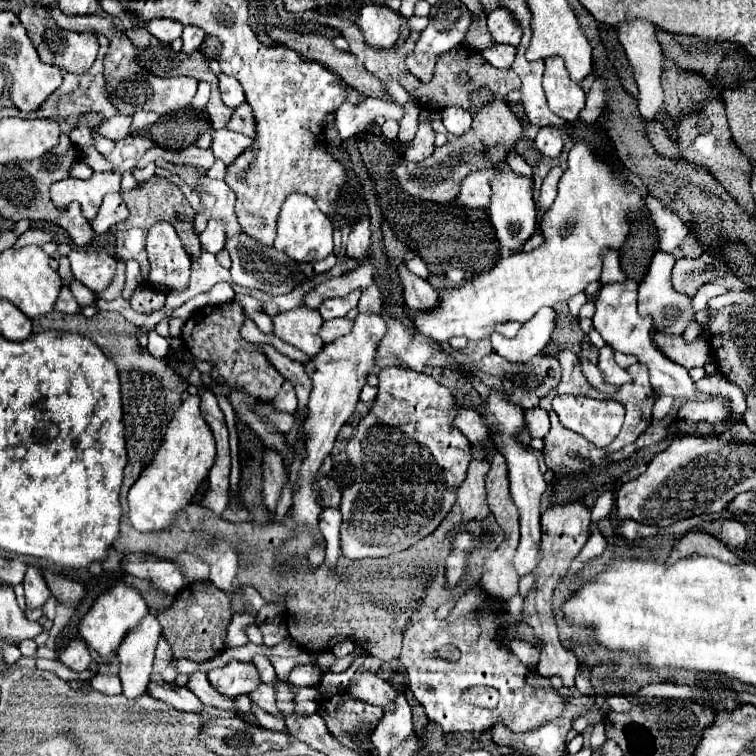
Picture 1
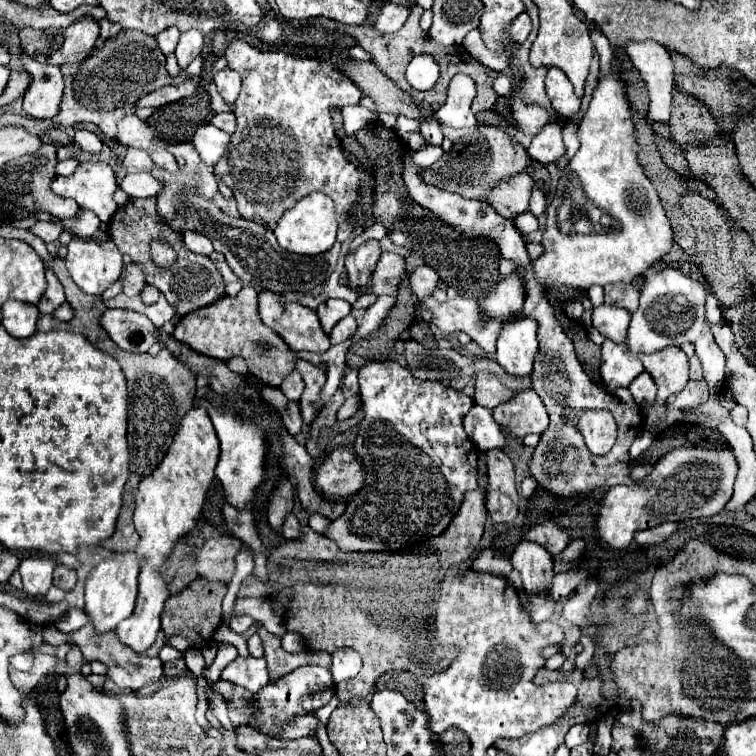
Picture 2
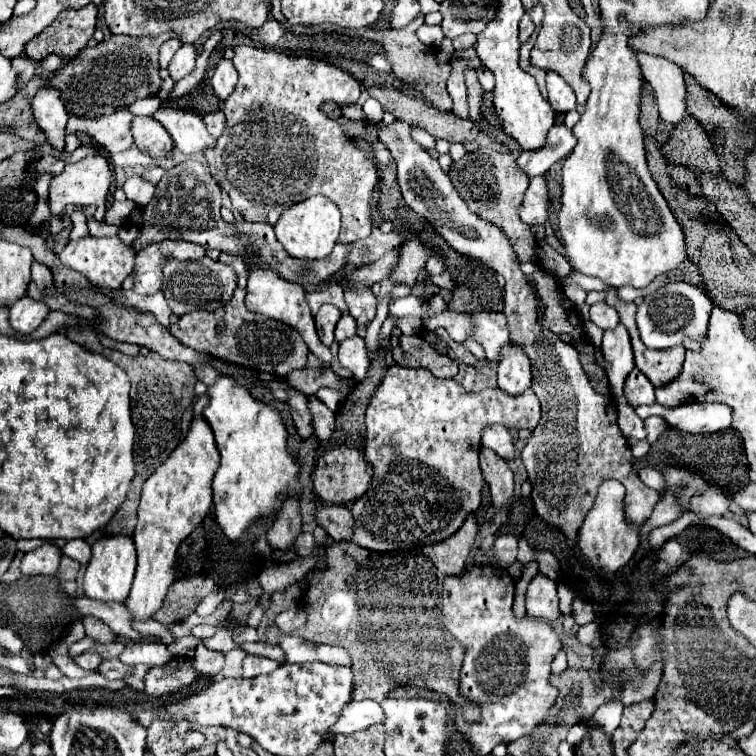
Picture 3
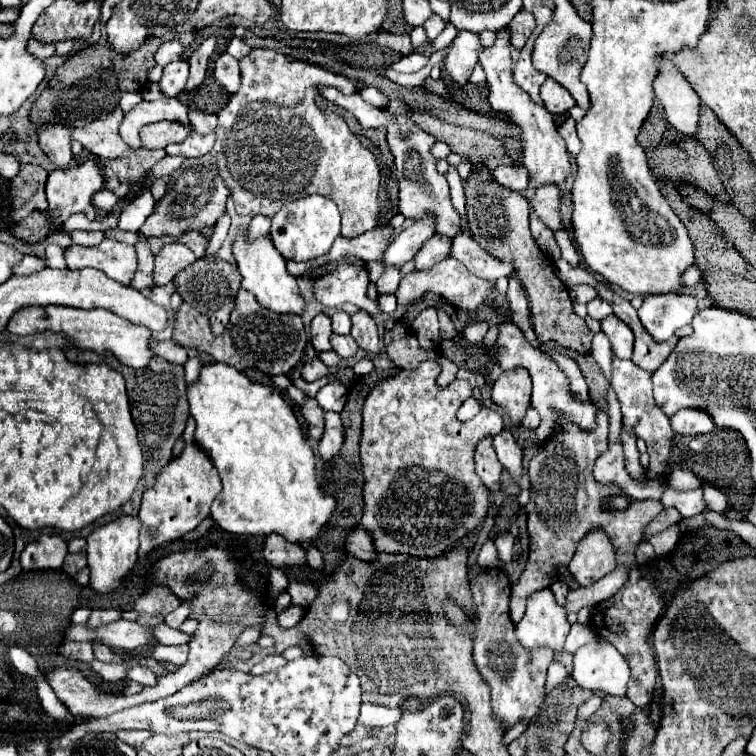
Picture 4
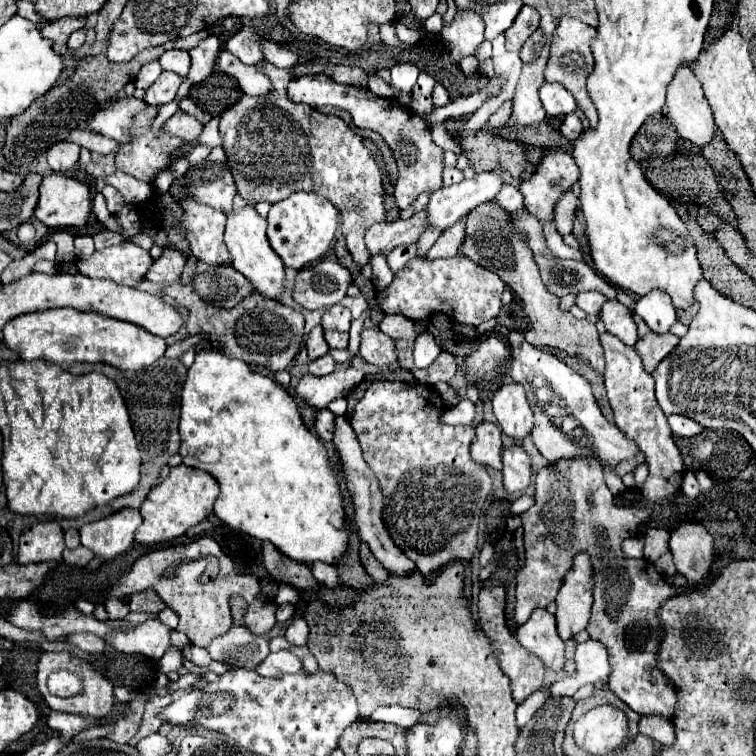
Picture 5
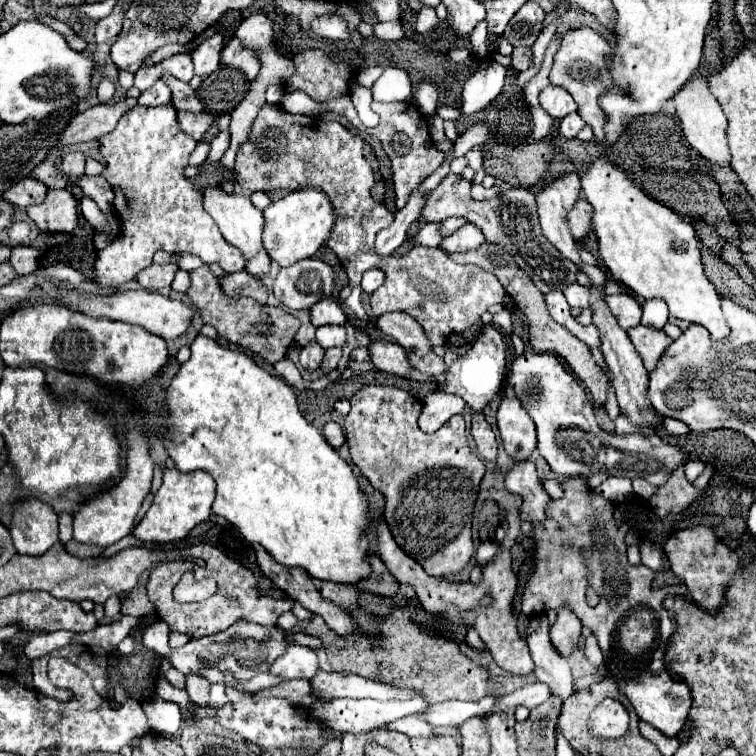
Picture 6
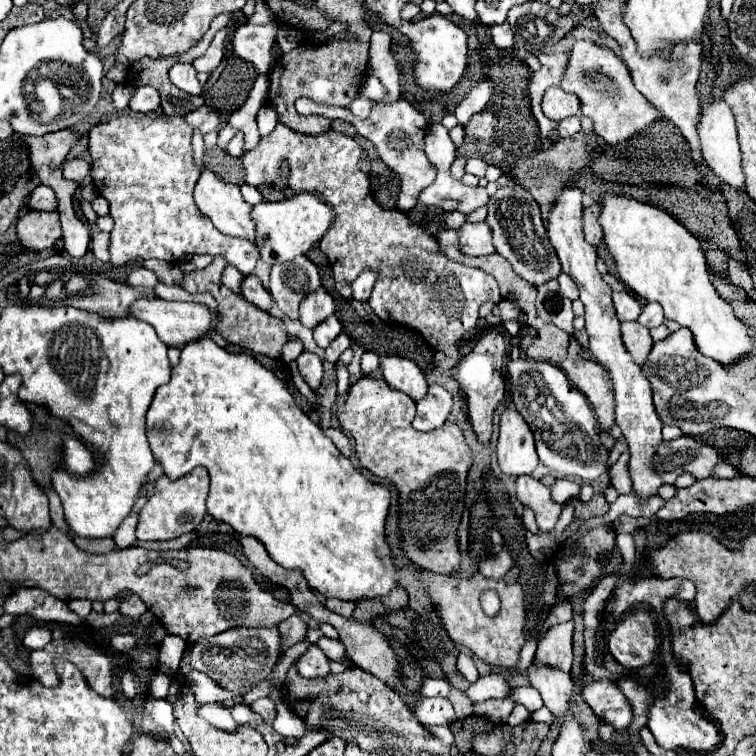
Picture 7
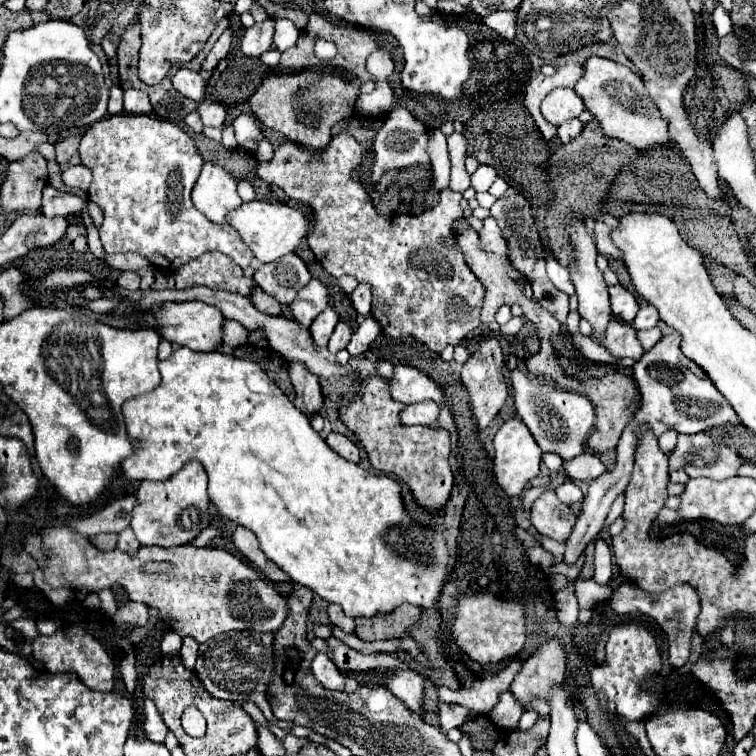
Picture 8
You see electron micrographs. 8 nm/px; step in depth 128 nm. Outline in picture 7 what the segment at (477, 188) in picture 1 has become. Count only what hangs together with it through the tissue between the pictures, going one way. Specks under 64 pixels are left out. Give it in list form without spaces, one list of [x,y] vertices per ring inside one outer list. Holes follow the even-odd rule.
[[[592,204],[588,208],[584,208],[584,236],[590,244],[600,244],[602,242],[602,226],[598,222],[598,216],[600,216],[600,206],[598,204]]]

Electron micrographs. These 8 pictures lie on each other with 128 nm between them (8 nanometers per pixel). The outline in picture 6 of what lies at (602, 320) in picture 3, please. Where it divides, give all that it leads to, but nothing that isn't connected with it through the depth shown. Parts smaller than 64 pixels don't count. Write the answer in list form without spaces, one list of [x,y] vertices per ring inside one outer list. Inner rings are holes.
[[[570,284],[568,288],[564,288],[564,296],[568,300],[570,306],[574,308],[588,308],[588,290],[580,284]]]

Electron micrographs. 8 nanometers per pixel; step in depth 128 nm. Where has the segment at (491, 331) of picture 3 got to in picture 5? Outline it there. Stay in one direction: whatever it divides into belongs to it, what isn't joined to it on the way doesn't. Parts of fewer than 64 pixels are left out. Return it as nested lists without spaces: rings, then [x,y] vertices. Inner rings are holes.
[[[510,332],[508,340],[510,340],[510,346],[512,346],[512,368],[510,368],[510,376],[512,376],[514,382],[524,384],[528,402],[530,402],[532,412],[534,412],[534,418],[536,418],[536,426],[532,430],[532,440],[534,440],[538,452],[550,464],[556,464],[560,460],[576,460],[576,458],[584,458],[584,456],[596,456],[598,462],[616,468],[622,460],[634,460],[636,458],[636,454],[640,452],[640,448],[636,446],[634,440],[628,440],[628,436],[624,436],[624,432],[620,432],[616,428],[616,424],[610,424],[602,416],[602,412],[600,412],[600,408],[598,408],[598,404],[596,404],[596,400],[592,396],[592,388],[586,382],[586,378],[582,378],[580,374],[576,374],[574,370],[570,370],[554,354],[544,352],[544,350],[538,350],[532,344],[528,344],[522,332]]]

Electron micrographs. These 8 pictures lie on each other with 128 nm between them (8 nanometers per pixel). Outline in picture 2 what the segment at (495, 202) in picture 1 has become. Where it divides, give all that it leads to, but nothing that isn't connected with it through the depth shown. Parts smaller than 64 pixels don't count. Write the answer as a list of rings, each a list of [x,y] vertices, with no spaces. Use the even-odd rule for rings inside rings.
[[[524,212],[524,214],[514,218],[514,226],[520,232],[534,232],[534,230],[538,230],[538,220],[536,220],[536,216],[532,212]]]

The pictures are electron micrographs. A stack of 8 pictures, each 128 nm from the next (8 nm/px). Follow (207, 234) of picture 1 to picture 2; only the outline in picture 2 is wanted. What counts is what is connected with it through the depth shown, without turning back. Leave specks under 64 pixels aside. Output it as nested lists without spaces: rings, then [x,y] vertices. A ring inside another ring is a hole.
[[[186,232],[184,246],[194,254],[204,254],[204,256],[210,256],[214,252],[212,242],[204,234],[198,234],[198,232]]]

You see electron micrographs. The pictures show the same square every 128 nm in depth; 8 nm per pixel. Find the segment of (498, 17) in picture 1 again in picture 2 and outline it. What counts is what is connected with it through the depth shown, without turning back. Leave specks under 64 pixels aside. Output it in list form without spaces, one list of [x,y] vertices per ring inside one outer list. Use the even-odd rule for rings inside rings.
[[[524,12],[524,14],[520,14],[520,16],[512,22],[512,26],[510,26],[510,36],[512,36],[518,44],[522,44],[522,42],[528,38],[530,30],[532,30],[532,22],[530,22],[530,16]]]

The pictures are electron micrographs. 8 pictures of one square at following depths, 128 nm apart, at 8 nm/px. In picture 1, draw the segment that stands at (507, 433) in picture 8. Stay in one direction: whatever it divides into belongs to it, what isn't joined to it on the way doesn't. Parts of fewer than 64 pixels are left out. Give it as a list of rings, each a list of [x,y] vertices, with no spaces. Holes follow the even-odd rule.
[[[542,308],[536,312],[536,316],[522,324],[518,334],[514,338],[506,338],[500,332],[492,334],[492,348],[502,358],[526,364],[534,356],[542,354],[544,348],[550,344],[552,334],[556,328],[556,312],[552,308]]]

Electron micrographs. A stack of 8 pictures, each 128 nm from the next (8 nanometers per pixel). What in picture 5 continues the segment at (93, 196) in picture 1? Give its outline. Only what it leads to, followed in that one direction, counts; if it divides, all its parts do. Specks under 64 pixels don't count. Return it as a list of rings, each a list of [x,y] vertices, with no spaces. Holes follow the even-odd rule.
[[[52,174],[40,182],[40,200],[34,216],[48,228],[82,228],[90,214],[90,186],[86,182]]]

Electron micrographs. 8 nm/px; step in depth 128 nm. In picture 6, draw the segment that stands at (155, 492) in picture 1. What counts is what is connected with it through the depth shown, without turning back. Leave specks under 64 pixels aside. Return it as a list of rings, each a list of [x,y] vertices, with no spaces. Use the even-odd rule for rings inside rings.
[[[176,468],[164,470],[162,486],[154,494],[150,510],[146,512],[146,516],[134,528],[132,534],[140,538],[142,542],[156,542],[156,544],[168,544],[174,540],[182,540],[188,536],[188,532],[194,526],[208,520],[210,508],[214,502],[214,494],[216,494],[216,484],[212,476],[204,470],[196,470],[192,474],[182,474]]]

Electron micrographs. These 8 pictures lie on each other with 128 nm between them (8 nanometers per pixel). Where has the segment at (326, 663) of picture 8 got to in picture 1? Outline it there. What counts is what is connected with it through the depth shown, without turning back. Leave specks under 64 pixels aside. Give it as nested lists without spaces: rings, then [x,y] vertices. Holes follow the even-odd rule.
[[[230,662],[224,668],[216,668],[208,672],[208,680],[218,692],[230,698],[242,692],[250,694],[262,684],[260,674],[252,662]]]

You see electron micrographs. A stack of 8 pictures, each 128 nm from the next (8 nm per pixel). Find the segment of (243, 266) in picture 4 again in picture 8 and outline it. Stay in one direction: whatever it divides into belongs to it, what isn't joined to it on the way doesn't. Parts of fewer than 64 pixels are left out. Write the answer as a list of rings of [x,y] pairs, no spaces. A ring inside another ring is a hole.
[[[204,162],[192,190],[194,206],[212,222],[224,224],[226,214],[242,204],[236,192],[236,180],[218,164]]]

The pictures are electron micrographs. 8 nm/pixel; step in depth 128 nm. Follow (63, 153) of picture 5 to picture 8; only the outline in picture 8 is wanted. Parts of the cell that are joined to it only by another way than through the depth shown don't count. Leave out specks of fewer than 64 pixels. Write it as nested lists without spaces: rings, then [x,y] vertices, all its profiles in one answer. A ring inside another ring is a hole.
[[[76,164],[76,166],[70,166],[66,172],[62,172],[62,182],[68,188],[78,188],[78,190],[86,192],[92,182],[92,172],[86,166]]]

